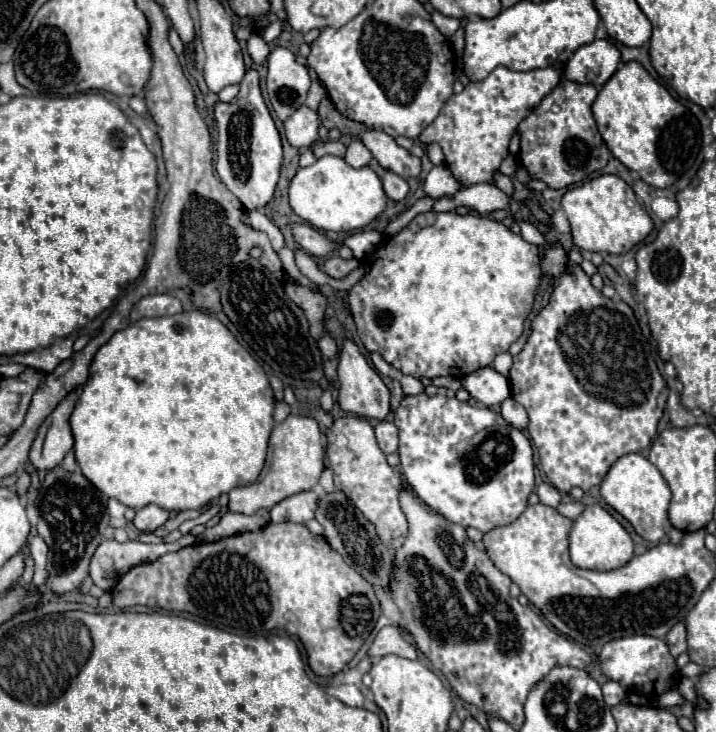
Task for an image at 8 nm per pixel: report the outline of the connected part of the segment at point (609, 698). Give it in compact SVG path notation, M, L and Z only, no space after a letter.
M608 680L602 686L602 694L604 694L604 702L608 706L616 706L616 704L620 704L626 698L626 690L618 682L614 682L614 680Z

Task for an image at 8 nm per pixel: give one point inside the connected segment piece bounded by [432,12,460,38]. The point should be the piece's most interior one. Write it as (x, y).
(448, 25)

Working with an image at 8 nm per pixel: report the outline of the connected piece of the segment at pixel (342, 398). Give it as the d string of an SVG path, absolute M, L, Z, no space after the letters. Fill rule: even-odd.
M344 342L344 348L340 350L338 356L338 380L340 380L340 394L338 394L338 404L344 412L356 414L368 420L386 420L390 412L390 390L382 382L380 374L368 364L368 360L360 354L358 346L354 342Z

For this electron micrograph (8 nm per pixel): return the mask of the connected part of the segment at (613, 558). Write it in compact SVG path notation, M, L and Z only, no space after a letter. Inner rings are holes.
M598 504L586 506L586 510L574 520L570 532L570 560L578 568L606 572L628 564L632 558L634 558L634 542L630 534L624 530L624 526L602 506Z

